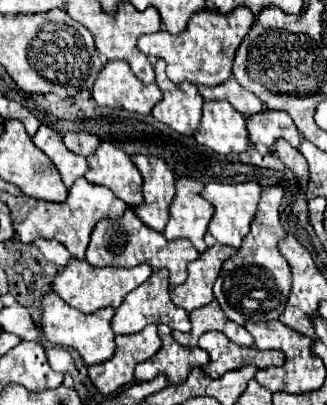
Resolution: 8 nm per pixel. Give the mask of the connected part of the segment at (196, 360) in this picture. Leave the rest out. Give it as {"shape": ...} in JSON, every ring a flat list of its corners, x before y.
{"shape":[[158,324,158,336,162,340,162,348,150,360,138,364,138,368,134,370,134,378,138,382,152,380,158,374,164,374,166,378,170,378,170,384,174,386,186,380,188,372,194,366,202,368,210,360,208,352,202,348,180,346,172,338,172,330,166,324]]}

